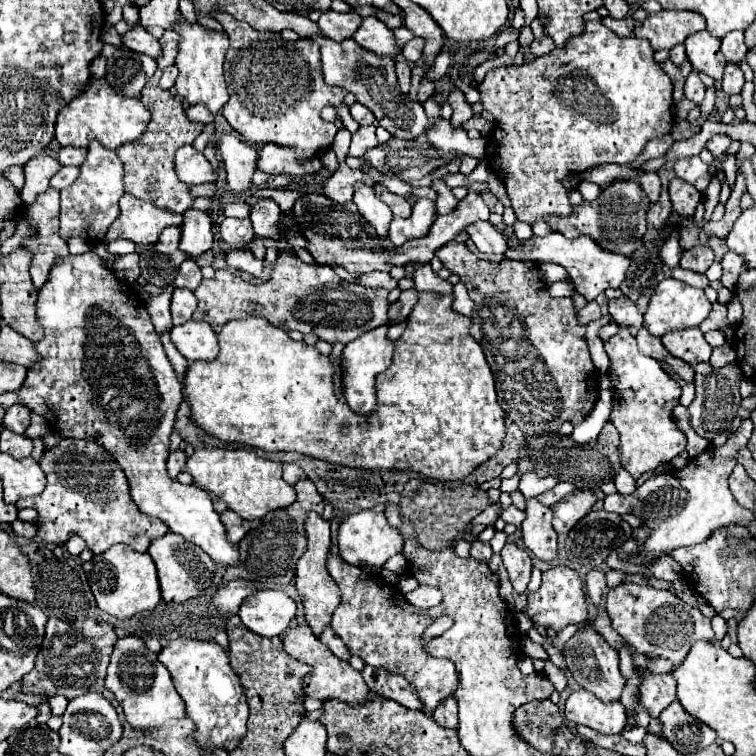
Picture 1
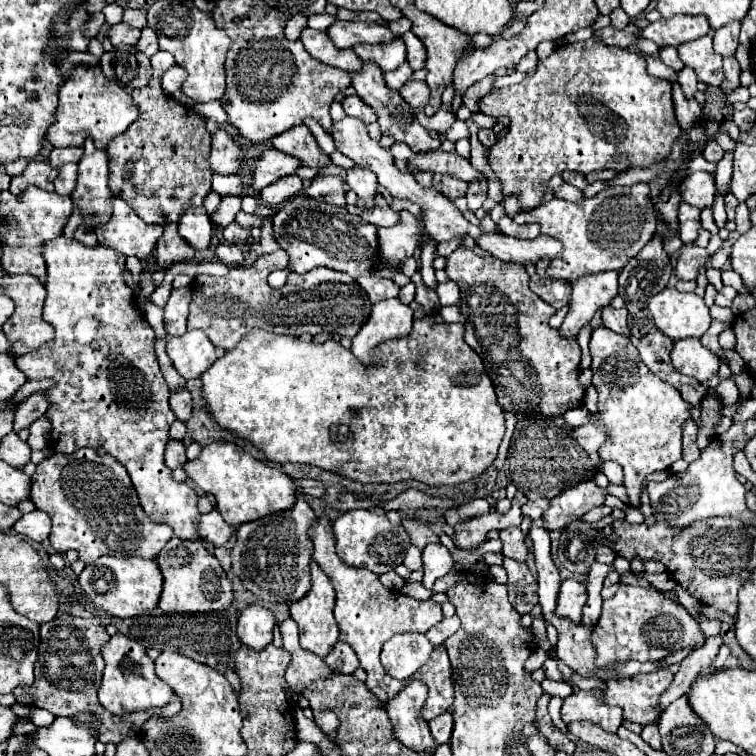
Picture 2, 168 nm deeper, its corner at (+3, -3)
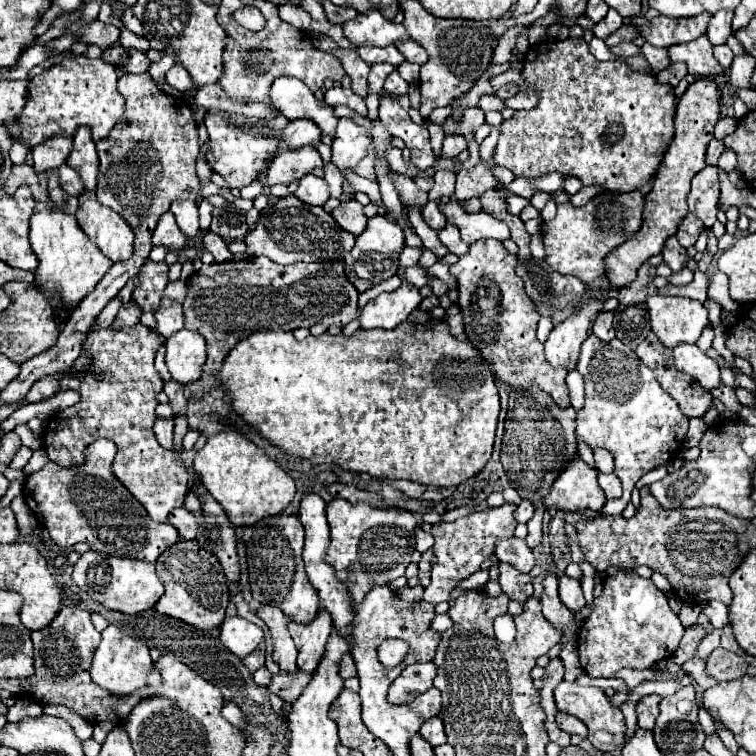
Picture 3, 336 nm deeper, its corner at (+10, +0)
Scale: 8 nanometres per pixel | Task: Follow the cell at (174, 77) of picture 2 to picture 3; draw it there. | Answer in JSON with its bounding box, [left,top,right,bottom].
[165,64,193,92]

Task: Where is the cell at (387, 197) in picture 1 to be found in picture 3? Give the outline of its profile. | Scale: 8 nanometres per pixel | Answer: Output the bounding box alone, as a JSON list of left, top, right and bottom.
[333,198,367,234]

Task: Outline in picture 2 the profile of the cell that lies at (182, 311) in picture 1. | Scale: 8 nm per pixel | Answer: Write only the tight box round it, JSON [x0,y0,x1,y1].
[164,287,192,337]

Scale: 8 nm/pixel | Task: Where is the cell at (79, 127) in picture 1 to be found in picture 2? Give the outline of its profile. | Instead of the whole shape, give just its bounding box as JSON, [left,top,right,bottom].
[46,65,138,149]

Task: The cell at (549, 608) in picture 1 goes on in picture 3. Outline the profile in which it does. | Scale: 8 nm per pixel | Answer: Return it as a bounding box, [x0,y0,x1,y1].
[559,576,585,612]

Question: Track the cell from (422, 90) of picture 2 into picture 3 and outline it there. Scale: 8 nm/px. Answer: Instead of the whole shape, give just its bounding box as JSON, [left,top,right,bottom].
[385,70,409,96]

